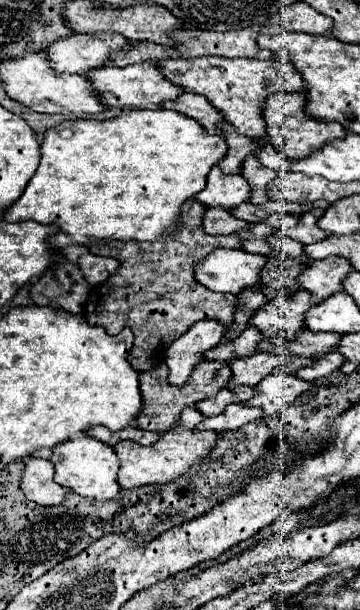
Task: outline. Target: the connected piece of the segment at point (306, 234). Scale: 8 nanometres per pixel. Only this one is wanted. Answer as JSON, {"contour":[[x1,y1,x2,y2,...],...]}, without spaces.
{"contour":[[309,211,309,213,303,213,303,223,297,225,295,229,287,229,287,231,277,231,277,235,283,235,283,237,291,237,291,239,297,239,305,245,309,243,315,243,315,241,321,241,323,237,327,237,329,233,319,229,317,225,317,217]]}

